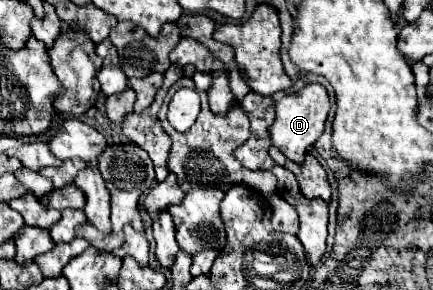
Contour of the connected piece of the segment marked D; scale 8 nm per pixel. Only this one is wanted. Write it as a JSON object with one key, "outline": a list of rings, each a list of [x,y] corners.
{"outline":[[[310,83],[302,89],[302,93],[294,93],[294,95],[280,95],[276,99],[276,121],[270,127],[270,137],[272,137],[272,145],[278,147],[288,159],[300,163],[304,161],[304,155],[308,151],[308,147],[312,147],[316,143],[316,139],[324,133],[324,123],[330,111],[330,101],[328,101],[328,93],[322,85],[318,83]]]}

